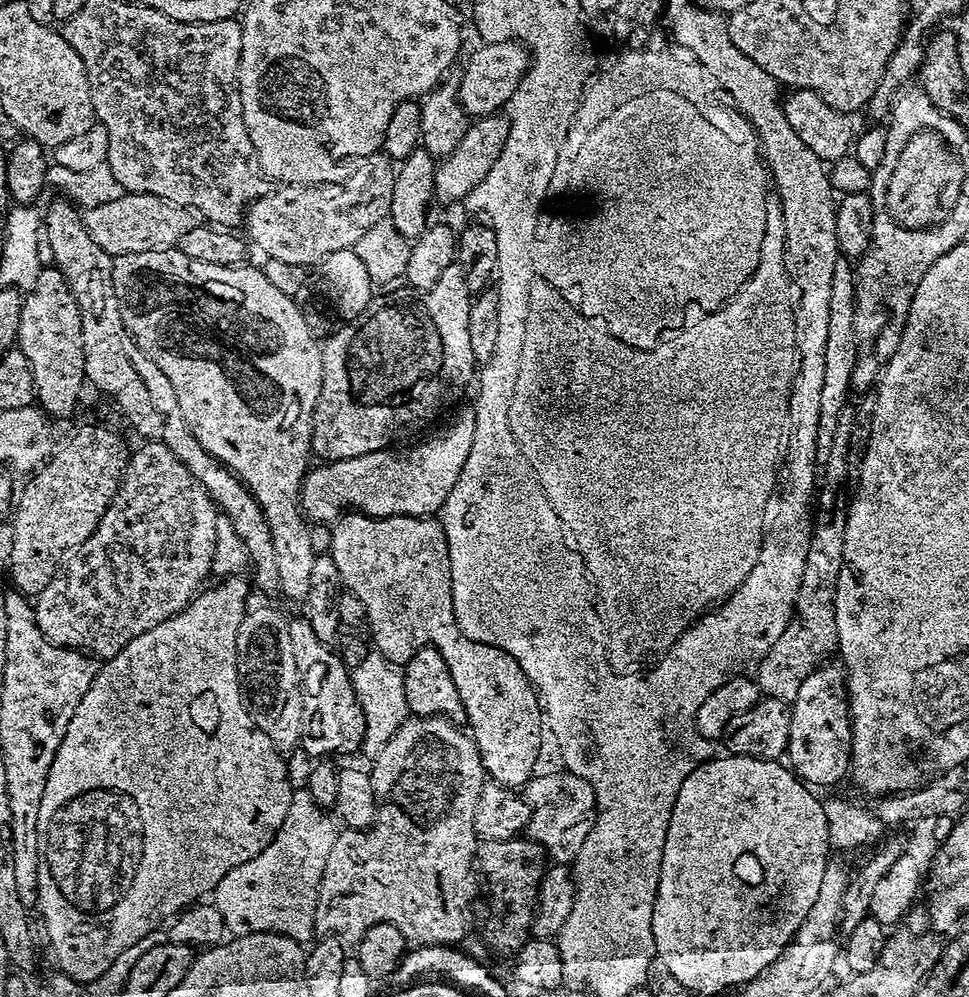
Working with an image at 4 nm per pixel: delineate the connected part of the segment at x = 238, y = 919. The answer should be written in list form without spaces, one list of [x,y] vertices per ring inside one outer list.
[[[293,791],[290,810],[286,810],[286,818],[277,830],[276,837],[250,862],[230,869],[222,878],[222,882],[218,882],[214,890],[214,903],[222,914],[225,929],[233,937],[246,936],[250,932],[276,932],[280,936],[288,936],[291,940],[301,942],[313,939],[320,881],[324,878],[326,862],[330,858],[330,852],[334,850],[338,835],[337,821],[332,821],[323,810],[325,809],[319,803],[314,802],[311,791]]]

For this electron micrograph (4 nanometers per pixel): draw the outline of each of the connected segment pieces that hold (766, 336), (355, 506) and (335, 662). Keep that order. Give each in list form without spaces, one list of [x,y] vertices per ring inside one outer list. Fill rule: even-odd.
[[[776,202],[766,206],[762,254],[754,274],[757,278],[747,281],[739,294],[732,297],[724,307],[717,312],[701,315],[697,324],[684,329],[681,327],[672,334],[677,336],[669,335],[661,339],[655,348],[635,348],[597,328],[574,306],[554,299],[552,295],[555,290],[552,286],[542,286],[539,293],[528,301],[526,342],[522,345],[522,366],[518,366],[518,386],[514,386],[514,398],[510,406],[510,430],[522,454],[526,454],[530,466],[534,466],[538,482],[546,498],[550,498],[550,506],[554,506],[554,514],[558,514],[567,535],[574,541],[576,551],[583,558],[584,567],[599,599],[600,596],[604,599],[604,612],[608,615],[608,648],[612,651],[611,659],[615,665],[640,664],[643,660],[651,661],[667,652],[677,638],[705,612],[733,596],[758,562],[764,541],[766,513],[778,487],[782,449],[790,428],[788,407],[792,383],[796,381],[796,370],[800,363],[800,348],[796,345],[794,285],[784,261],[784,210]]]
[[[468,406],[457,414],[453,424],[437,427],[437,432],[421,444],[409,443],[395,450],[383,448],[380,452],[362,454],[358,458],[324,462],[319,465],[321,468],[313,467],[305,475],[300,488],[301,512],[312,522],[335,521],[348,509],[366,516],[428,518],[439,513],[450,490],[454,490],[458,482],[462,466],[466,466],[466,458],[474,442],[475,421],[476,409]]]
[[[307,618],[289,619],[288,629],[290,630],[290,647],[294,650],[294,662],[300,671],[300,682],[304,690],[304,717],[299,747],[304,748],[306,753],[313,758],[344,756],[347,752],[356,751],[359,753],[364,742],[366,722],[362,714],[362,706],[358,706],[358,698],[354,694],[350,669],[329,645],[318,642],[314,630],[310,630],[310,622]]]

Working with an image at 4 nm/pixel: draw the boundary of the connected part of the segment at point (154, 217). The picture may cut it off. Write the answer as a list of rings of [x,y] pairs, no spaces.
[[[124,192],[123,196],[112,202],[83,209],[82,215],[86,230],[94,242],[98,242],[98,246],[102,246],[102,250],[113,258],[179,245],[182,234],[198,224],[197,217],[185,205],[173,204],[170,200],[141,192]]]

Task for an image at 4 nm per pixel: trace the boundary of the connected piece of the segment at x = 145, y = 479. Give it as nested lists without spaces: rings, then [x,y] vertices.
[[[150,440],[141,443],[141,445],[137,452],[133,451],[129,455],[124,465],[124,471],[120,474],[120,485],[116,487],[114,498],[108,503],[108,509],[102,514],[98,526],[90,534],[90,538],[86,538],[86,542],[82,542],[79,548],[65,559],[60,571],[50,582],[50,586],[46,586],[46,590],[42,590],[34,600],[36,625],[50,643],[59,648],[75,648],[78,652],[91,654],[104,662],[113,660],[131,640],[138,638],[138,634],[158,626],[163,620],[170,619],[178,612],[183,612],[185,606],[192,601],[192,597],[201,591],[202,585],[205,583],[203,580],[209,579],[214,562],[218,509],[216,503],[210,498],[206,486],[202,486],[202,482],[198,482],[198,478],[194,478],[194,474],[190,474],[190,470],[179,461],[178,454],[174,454],[174,450],[170,446],[160,444],[157,440]]]

